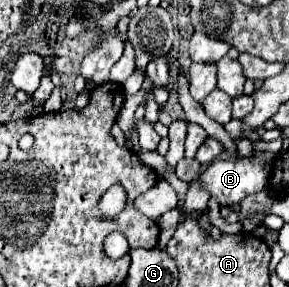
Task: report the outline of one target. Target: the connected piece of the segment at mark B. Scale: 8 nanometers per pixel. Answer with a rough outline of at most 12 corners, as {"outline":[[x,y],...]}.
{"outline":[[217,159],[201,173],[209,195],[237,205],[267,187],[267,161]]}

